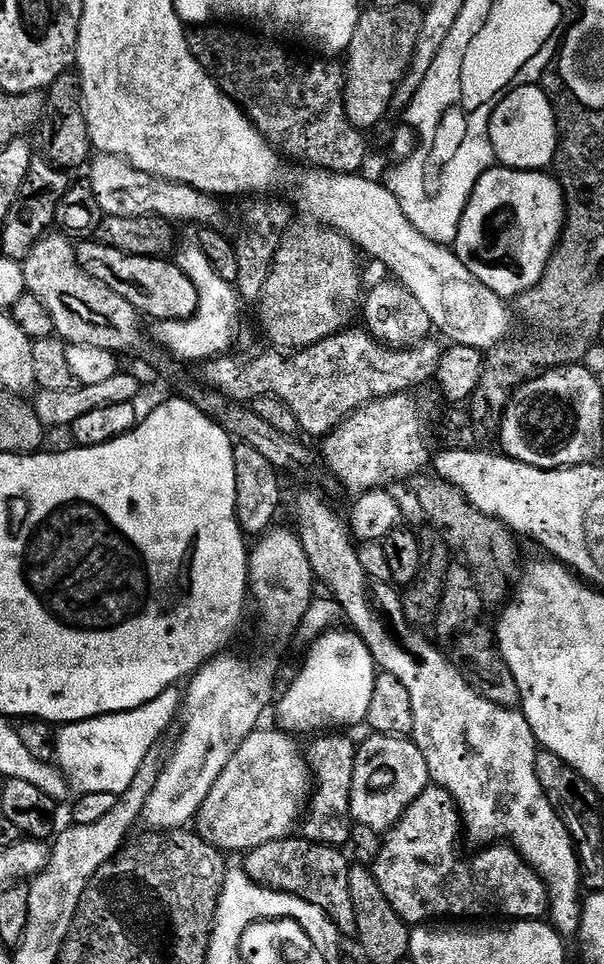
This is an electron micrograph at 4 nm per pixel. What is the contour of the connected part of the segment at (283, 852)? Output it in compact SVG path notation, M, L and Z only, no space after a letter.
M293 834L286 840L266 842L243 857L242 867L256 884L285 892L304 901L305 905L321 908L336 919L336 924L350 938L356 936L356 915L350 890L350 861L339 847L320 844Z

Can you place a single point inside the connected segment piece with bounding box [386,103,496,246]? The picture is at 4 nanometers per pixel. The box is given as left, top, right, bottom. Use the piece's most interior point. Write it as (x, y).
(435, 211)

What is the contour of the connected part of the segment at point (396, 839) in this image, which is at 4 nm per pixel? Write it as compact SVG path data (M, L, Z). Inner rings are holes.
M429 786L423 794L420 795L418 799L416 799L402 814L402 818L400 821L394 825L393 828L389 828L386 835L383 837L384 845L380 848L380 853L376 856L376 864L373 863L371 865L372 873L376 876L376 881L378 882L378 886L380 887L380 893L386 897L386 899L390 902L390 906L394 906L394 910L396 913L403 918L403 920L408 923L409 926L424 926L429 922L435 921L437 918L452 918L448 916L480 916L483 912L492 912L497 908L500 912L508 912L512 908L512 904L508 900L504 900L508 896L508 891L513 888L516 893L513 894L512 900L516 904L520 904L520 913L519 915L524 918L540 918L548 912L548 886L545 884L543 878L538 875L534 869L525 862L522 857L518 854L514 855L513 849L508 846L501 847L499 849L500 856L495 856L495 851L492 850L484 850L484 852L480 856L480 860L476 860L472 864L472 872L467 868L466 865L463 864L462 861L456 860L456 843L459 840L462 840L462 817L460 815L460 809L456 807L456 800L447 792L445 788L438 788L435 786ZM513 856L512 860L512 868L504 868L501 872L496 872L496 868L500 868L504 864L504 860L508 860Z

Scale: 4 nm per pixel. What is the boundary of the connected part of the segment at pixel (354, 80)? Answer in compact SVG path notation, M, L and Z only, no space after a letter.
M396 4L393 6L393 8L372 8L369 10L369 12L368 9L361 11L360 21L354 30L354 38L350 42L350 46L348 47L346 53L348 64L346 63L346 75L344 77L344 105L348 111L350 122L356 125L357 128L361 130L369 130L368 128L374 127L375 124L378 123L379 120L387 114L388 107L393 107L394 101L396 99L396 93L401 87L401 84L403 84L404 77L409 74L409 68L411 66L412 59L414 58L415 47L418 44L419 34L423 28L424 14L425 9L421 6L419 8L419 6L416 4Z

